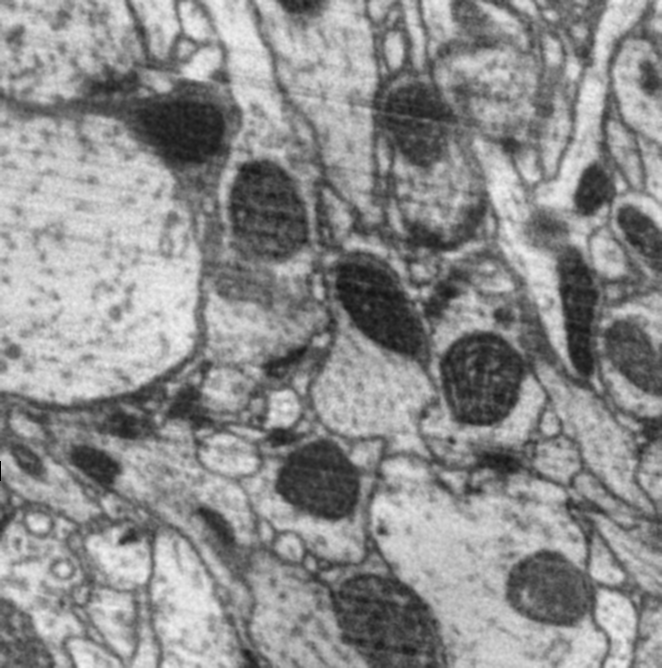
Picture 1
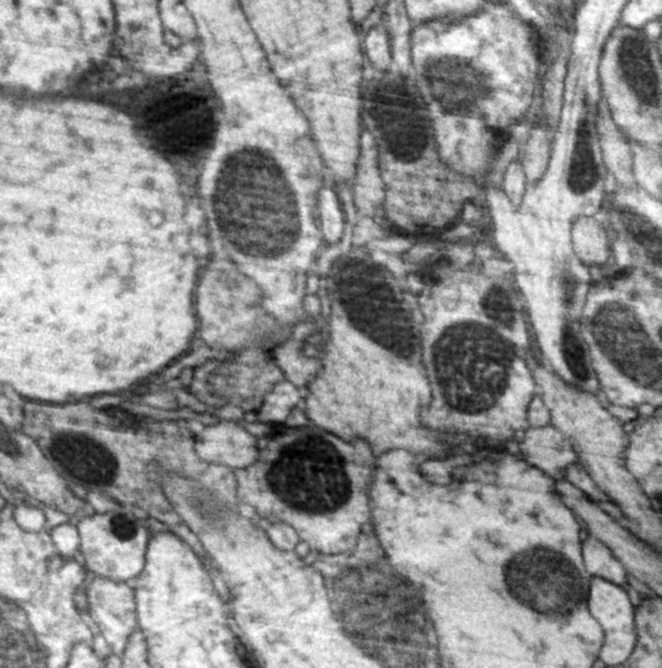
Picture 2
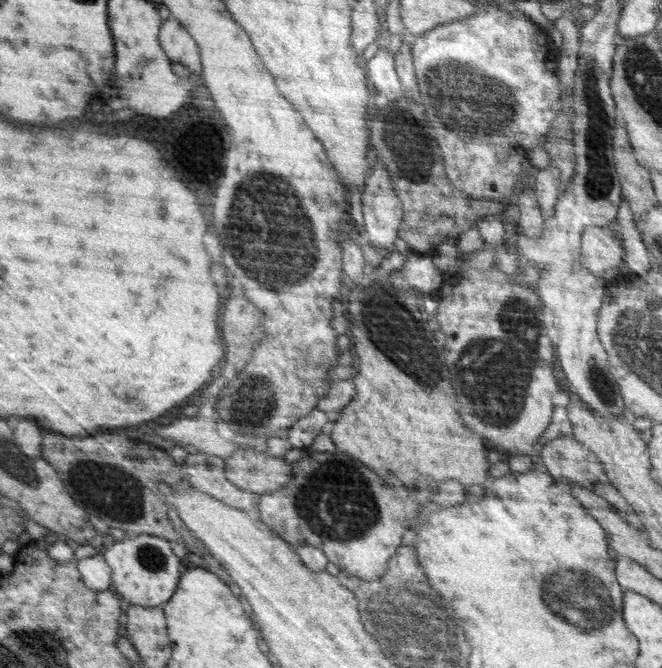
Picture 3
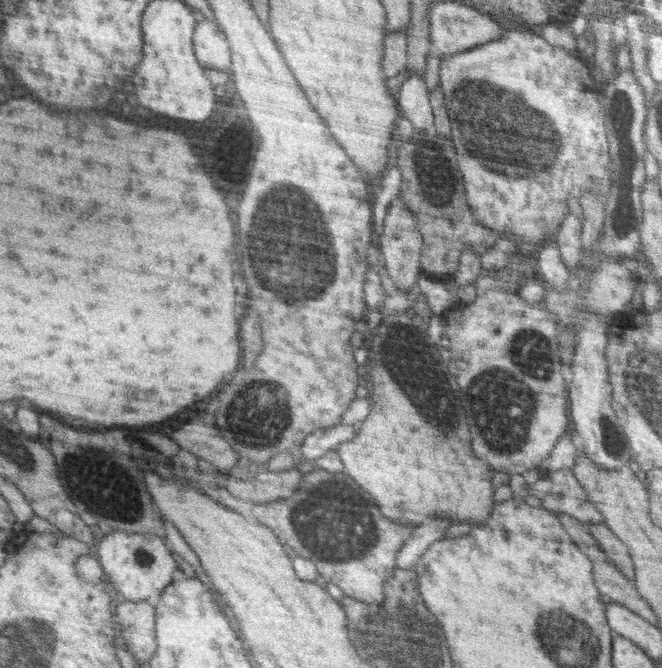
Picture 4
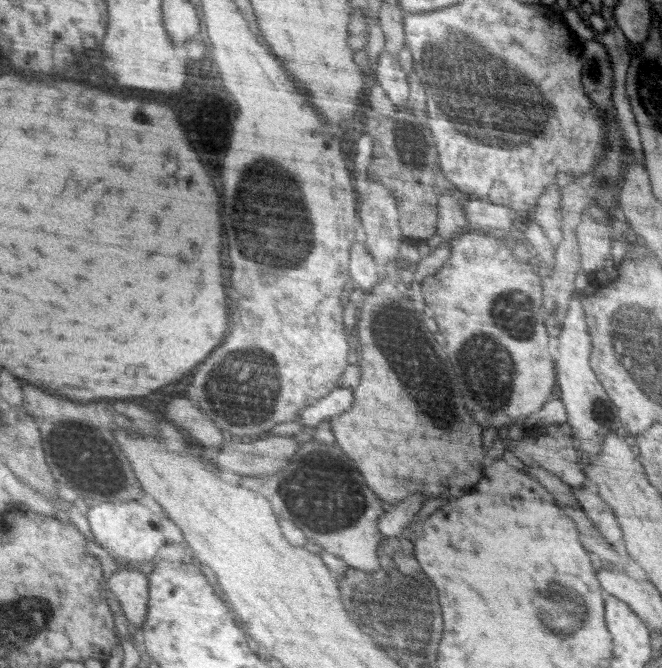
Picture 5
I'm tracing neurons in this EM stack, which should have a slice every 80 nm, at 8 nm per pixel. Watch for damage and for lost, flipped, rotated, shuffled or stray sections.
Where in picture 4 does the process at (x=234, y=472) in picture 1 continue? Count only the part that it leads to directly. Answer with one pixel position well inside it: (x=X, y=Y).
(x=258, y=485)

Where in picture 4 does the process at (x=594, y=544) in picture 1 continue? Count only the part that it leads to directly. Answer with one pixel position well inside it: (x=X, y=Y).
(x=623, y=621)

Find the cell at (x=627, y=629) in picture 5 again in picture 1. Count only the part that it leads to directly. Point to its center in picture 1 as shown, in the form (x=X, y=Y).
(x=617, y=615)

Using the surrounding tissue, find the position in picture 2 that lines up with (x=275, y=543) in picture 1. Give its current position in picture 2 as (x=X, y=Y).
(x=266, y=535)

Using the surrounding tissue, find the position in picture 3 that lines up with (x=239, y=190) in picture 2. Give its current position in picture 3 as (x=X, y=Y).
(x=253, y=217)

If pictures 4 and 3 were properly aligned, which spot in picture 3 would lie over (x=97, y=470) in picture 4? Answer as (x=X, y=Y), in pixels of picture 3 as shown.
(x=98, y=474)

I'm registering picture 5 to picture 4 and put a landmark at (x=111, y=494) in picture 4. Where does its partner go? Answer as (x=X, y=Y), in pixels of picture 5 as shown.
(x=98, y=469)

